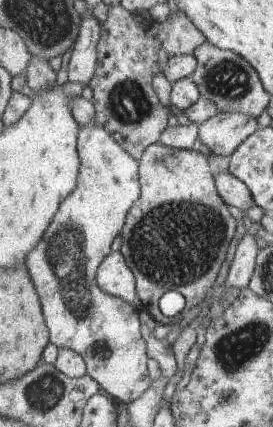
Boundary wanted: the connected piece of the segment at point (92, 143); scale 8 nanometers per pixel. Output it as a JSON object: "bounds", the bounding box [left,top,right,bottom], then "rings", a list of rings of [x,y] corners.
{"bounds":[29,124,149,405],"rings":[[[99,124],[83,125],[78,137],[78,152],[82,162],[78,188],[61,206],[59,216],[51,224],[45,239],[29,257],[29,272],[35,289],[42,299],[44,316],[50,331],[50,343],[60,350],[70,349],[80,353],[86,363],[88,375],[99,382],[103,392],[112,399],[128,405],[138,400],[149,388],[149,356],[147,344],[141,336],[139,311],[120,297],[105,293],[98,286],[96,277],[103,260],[112,254],[111,246],[121,234],[127,216],[142,194],[140,164],[133,155],[115,141]]]}

